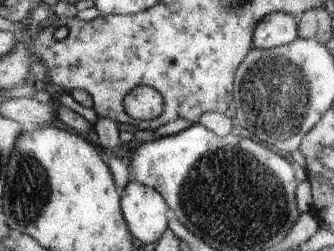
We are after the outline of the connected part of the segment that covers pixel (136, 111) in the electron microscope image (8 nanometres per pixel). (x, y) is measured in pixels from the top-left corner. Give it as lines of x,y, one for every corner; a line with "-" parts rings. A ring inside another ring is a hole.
140,86
133,89
124,100
128,115
138,120
157,119
165,111
165,99
155,88

